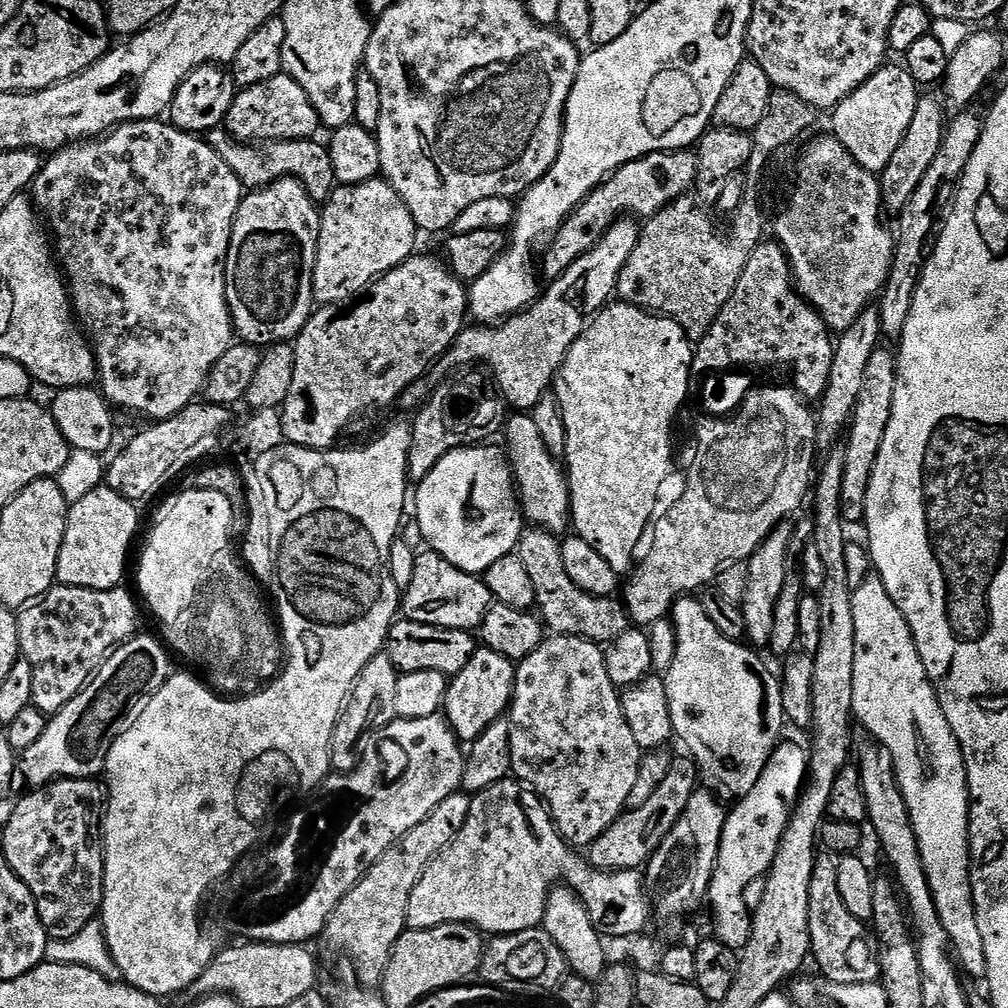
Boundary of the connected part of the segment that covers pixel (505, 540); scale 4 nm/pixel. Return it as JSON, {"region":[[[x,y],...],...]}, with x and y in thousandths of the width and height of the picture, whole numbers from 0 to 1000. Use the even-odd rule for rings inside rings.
{"region":[[[484,442],[451,444],[449,448],[442,450],[436,456],[436,458],[434,458],[431,462],[431,466],[427,466],[427,470],[423,470],[423,474],[416,477],[415,483],[412,485],[414,504],[411,515],[418,523],[418,528],[421,531],[421,540],[424,541],[428,547],[436,550],[438,554],[442,554],[442,558],[454,562],[454,565],[467,567],[469,569],[479,569],[483,563],[490,562],[490,558],[494,558],[494,554],[502,554],[503,552],[509,551],[512,547],[512,539],[515,538],[516,532],[519,530],[522,523],[522,517],[512,487],[512,478],[508,475],[508,463],[504,460],[503,451],[501,451],[495,443],[493,443],[494,445],[480,443]]]}

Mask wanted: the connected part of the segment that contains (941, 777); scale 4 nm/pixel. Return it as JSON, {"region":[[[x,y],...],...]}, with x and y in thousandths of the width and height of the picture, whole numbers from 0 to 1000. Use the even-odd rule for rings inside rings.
{"region":[[[862,569],[845,589],[847,609],[847,688],[845,689],[845,709],[870,734],[868,737],[881,745],[885,753],[884,769],[897,793],[897,800],[907,823],[911,837],[911,847],[923,877],[923,887],[931,905],[931,911],[940,928],[940,936],[951,959],[961,964],[966,971],[975,973],[980,967],[978,946],[974,942],[974,929],[970,927],[970,915],[966,907],[964,880],[960,870],[960,775],[956,768],[956,756],[951,741],[942,736],[944,729],[929,691],[929,684],[921,675],[917,658],[909,644],[909,634],[905,631],[899,613],[887,601],[879,581],[872,571]]]}

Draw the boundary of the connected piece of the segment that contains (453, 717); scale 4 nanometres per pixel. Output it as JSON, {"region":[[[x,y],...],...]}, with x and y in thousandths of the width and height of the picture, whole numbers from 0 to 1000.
{"region":[[[476,641],[471,649],[458,661],[454,670],[447,672],[440,689],[438,709],[443,714],[453,734],[467,736],[482,724],[490,715],[503,707],[508,696],[508,686],[512,676],[512,659],[498,653],[498,649],[490,649],[490,645]]]}

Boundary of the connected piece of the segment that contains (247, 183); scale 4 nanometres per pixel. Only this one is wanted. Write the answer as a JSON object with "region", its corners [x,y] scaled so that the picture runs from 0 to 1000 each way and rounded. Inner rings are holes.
{"region":[[[221,125],[210,128],[205,132],[204,138],[216,157],[220,157],[220,161],[224,161],[224,165],[228,165],[232,173],[236,173],[243,188],[263,187],[264,184],[287,175],[300,181],[310,198],[321,200],[334,186],[331,161],[327,161],[324,146],[320,142],[316,143],[316,138],[259,139],[252,143],[239,143]]]}

